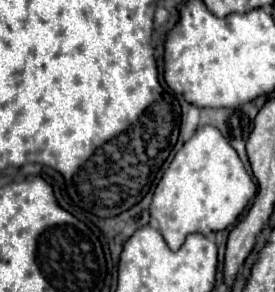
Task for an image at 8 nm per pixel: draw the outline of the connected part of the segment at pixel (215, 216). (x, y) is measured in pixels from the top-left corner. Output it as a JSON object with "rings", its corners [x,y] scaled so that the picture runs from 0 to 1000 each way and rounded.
{"rings":[[[735,432],[655,507],[655,521],[633,534],[625,562],[596,589],[582,630],[560,651],[560,678],[553,678],[553,699],[545,699],[545,733],[553,733],[560,753],[575,753],[582,795],[596,808],[611,849],[647,856],[669,836],[684,801],[720,795],[720,801],[742,801],[742,808],[771,808],[778,795],[844,774],[865,753],[865,740],[880,733],[880,719],[895,712],[895,699],[916,685],[924,664],[931,664],[931,630],[916,623],[916,610],[887,582],[887,562],[865,541],[858,514],[829,493],[829,479],[800,459],[793,438]]]}

